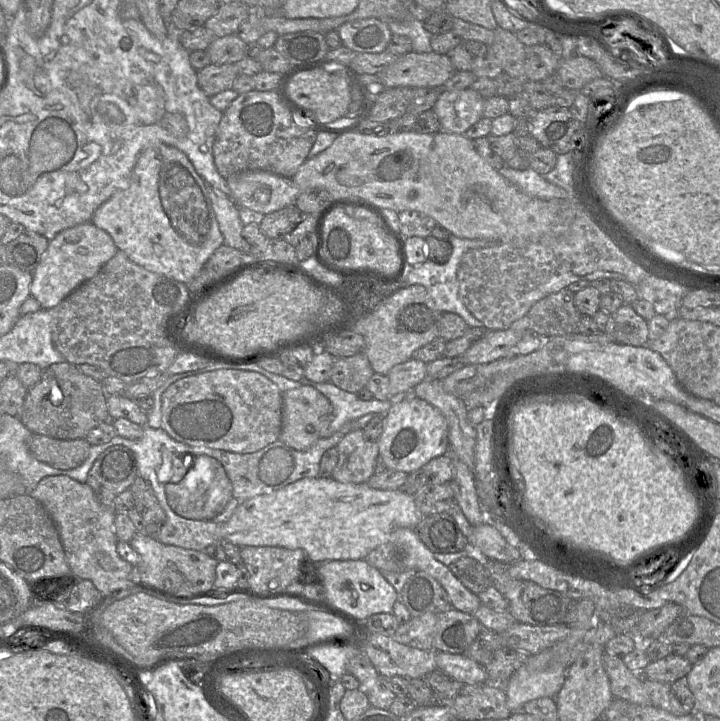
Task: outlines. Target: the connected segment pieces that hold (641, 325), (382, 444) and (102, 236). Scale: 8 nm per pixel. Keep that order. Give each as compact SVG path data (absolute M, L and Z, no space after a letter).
M623 304L610 314L604 331L613 342L644 346L649 343L648 321L636 313L632 304Z
M413 391L403 397L393 399L393 405L385 417L385 428L379 439L379 455L388 469L403 471L410 474L422 469L430 460L449 452L448 423L444 415L427 401L418 398Z
M91 221L65 229L49 241L48 248L33 271L30 295L39 302L42 309L50 310L93 278L117 252L111 236Z

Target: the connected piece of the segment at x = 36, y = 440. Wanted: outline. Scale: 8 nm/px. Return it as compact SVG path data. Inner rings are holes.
M32 434L29 439L29 452L33 457L62 470L80 466L88 457L90 446L84 438L56 439Z

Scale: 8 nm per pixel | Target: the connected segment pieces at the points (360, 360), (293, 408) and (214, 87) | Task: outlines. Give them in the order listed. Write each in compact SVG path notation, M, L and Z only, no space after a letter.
M364 352L351 357L335 358L330 382L340 389L357 394L366 387L374 370Z
M302 385L288 390L283 393L282 430L279 439L295 450L306 451L321 439L321 431L328 428L332 420L332 404L317 389Z
M210 64L197 71L197 82L201 90L210 98L232 89L233 82L238 75L235 64Z

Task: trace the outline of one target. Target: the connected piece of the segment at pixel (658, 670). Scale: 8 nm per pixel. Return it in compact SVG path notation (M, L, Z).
M670 654L661 660L650 662L642 672L637 674L652 681L672 684L687 676L692 667L693 665L685 657Z

